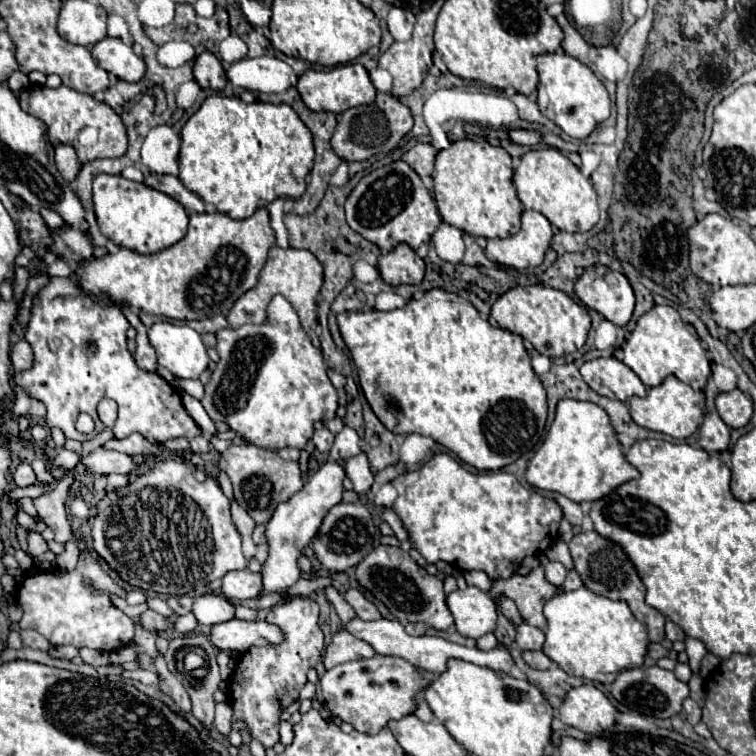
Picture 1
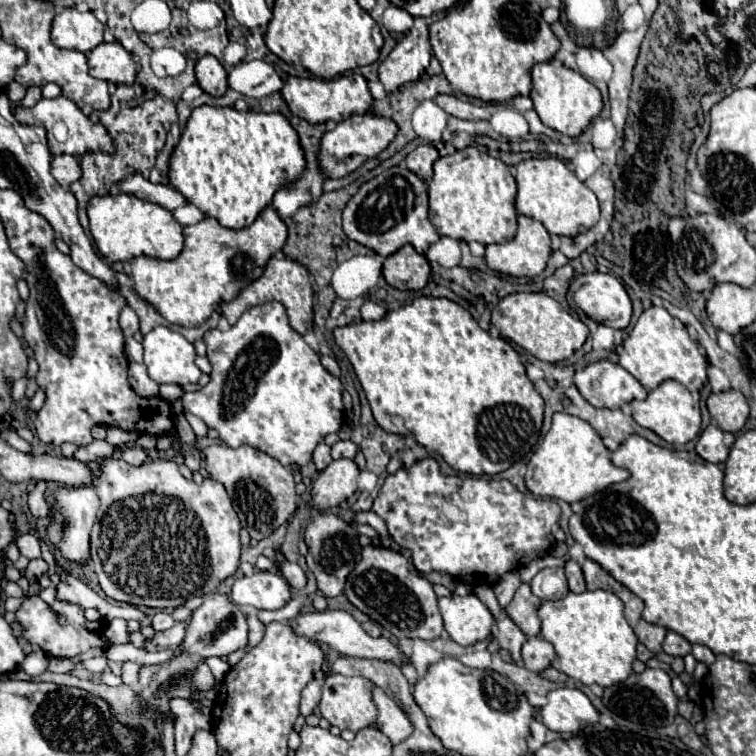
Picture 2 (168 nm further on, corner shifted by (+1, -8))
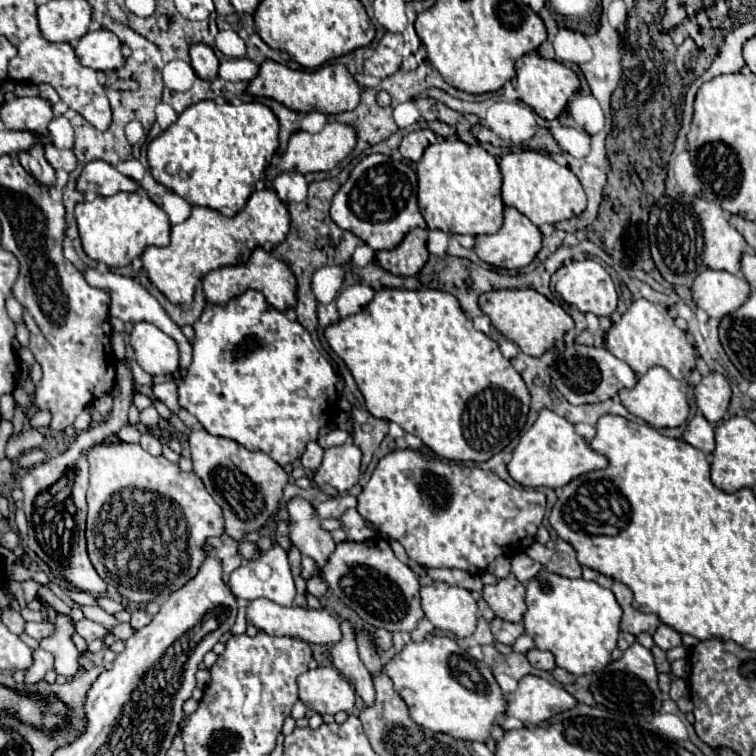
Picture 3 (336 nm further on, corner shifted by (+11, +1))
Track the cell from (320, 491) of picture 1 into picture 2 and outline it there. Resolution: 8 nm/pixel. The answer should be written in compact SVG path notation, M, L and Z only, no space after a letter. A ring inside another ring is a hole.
M338 459L326 467L312 485L312 503L318 509L338 507L356 493L356 479L360 469L352 459Z

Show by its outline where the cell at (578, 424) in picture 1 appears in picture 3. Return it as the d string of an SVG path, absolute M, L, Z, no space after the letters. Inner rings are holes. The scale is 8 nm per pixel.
M544 408L534 422L534 426L522 436L520 444L516 446L512 460L508 464L508 474L526 488L564 488L574 478L592 472L602 470L608 466L608 458L594 452L590 444L576 432L574 424L566 418L554 414L552 410Z

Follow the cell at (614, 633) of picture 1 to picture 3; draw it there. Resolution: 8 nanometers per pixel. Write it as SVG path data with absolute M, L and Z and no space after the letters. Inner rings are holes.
M546 570L526 584L526 606L526 634L536 642L536 648L554 654L556 666L574 676L582 676L594 674L612 662L622 618L622 610L612 590L602 588L596 582L582 578L570 580Z

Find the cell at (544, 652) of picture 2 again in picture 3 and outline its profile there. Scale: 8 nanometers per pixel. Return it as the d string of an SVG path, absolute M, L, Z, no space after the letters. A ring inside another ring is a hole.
M532 648L526 652L526 658L528 662L534 666L534 668L540 668L540 670L552 670L556 664L554 664L554 656L548 652L548 650L538 650L538 648Z

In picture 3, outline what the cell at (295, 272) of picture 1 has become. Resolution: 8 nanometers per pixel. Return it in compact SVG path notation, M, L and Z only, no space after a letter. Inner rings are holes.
M256 248L252 252L252 256L248 258L246 264L240 264L240 266L226 266L226 268L218 268L218 270L212 270L210 274L204 276L202 280L202 286L204 286L204 294L206 294L206 300L212 302L212 304L228 304L232 298L244 294L248 288L250 290L258 290L264 294L264 298L268 300L268 304L272 304L276 310L284 312L288 308L294 308L298 298L296 298L296 290L298 290L298 284L296 284L296 278L290 270L290 266L282 260L278 260L276 256L264 252L262 248Z

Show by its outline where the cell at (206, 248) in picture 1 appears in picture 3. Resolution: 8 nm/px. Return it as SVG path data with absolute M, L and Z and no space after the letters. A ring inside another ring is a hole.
M260 188L260 190L254 190L252 192L252 196L248 198L244 210L240 210L232 218L222 216L216 210L208 210L208 208L202 208L202 206L194 206L190 218L186 218L182 224L174 224L172 226L172 242L166 248L156 248L156 246L146 248L142 252L142 256L140 256L140 260L142 260L142 268L144 268L144 274L148 276L148 280L172 304L192 304L196 284L208 272L212 272L216 268L222 268L222 266L238 266L238 264L244 264L256 246L264 246L266 242L270 242L274 246L280 244L286 238L288 228L290 228L290 216L288 216L288 210L286 210L284 202L280 202L280 198L276 198L276 194L272 194L272 190Z

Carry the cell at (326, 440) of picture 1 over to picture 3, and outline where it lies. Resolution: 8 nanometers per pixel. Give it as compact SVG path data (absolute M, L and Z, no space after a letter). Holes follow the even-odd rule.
M308 442L306 450L304 450L302 458L300 458L300 462L302 462L302 466L306 470L314 472L320 466L320 462L322 462L322 454L324 454L324 450L322 450L322 446L318 442Z

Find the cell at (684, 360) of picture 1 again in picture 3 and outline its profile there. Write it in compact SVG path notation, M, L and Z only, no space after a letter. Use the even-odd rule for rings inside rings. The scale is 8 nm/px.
M644 298L634 300L626 314L622 314L620 320L612 324L606 334L606 348L616 358L624 360L636 372L636 376L644 376L652 366L662 366L676 380L684 380L684 376L696 364L696 350L688 342L686 332L682 332L674 324L674 318L668 314L668 308L662 304L652 304Z

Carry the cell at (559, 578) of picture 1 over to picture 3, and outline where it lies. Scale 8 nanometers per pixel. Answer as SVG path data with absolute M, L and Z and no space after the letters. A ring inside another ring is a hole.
M518 554L512 558L512 574L522 582L522 584L528 584L528 580L536 578L542 570L546 570L540 562L532 560L530 556L526 554Z

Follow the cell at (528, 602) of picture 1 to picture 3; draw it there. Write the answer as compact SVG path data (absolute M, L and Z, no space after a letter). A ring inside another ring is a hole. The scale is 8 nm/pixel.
M508 576L508 578L502 578L494 586L484 586L482 594L498 618L516 622L516 624L522 622L526 612L526 604L524 604L526 588L524 584L516 582L516 578Z

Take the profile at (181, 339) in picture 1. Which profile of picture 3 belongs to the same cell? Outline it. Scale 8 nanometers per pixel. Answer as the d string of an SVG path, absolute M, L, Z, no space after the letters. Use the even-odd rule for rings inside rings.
M138 322L130 332L134 360L152 376L174 374L180 366L178 344L150 322Z

